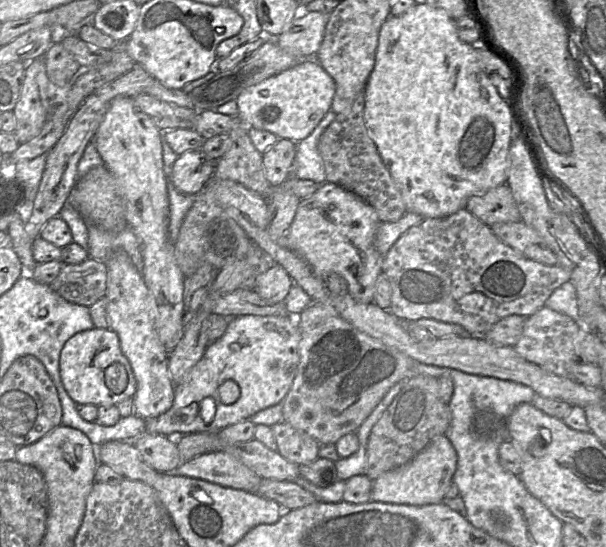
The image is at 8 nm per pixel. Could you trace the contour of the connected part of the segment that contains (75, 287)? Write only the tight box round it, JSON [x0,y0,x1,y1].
[49,258,106,307]

